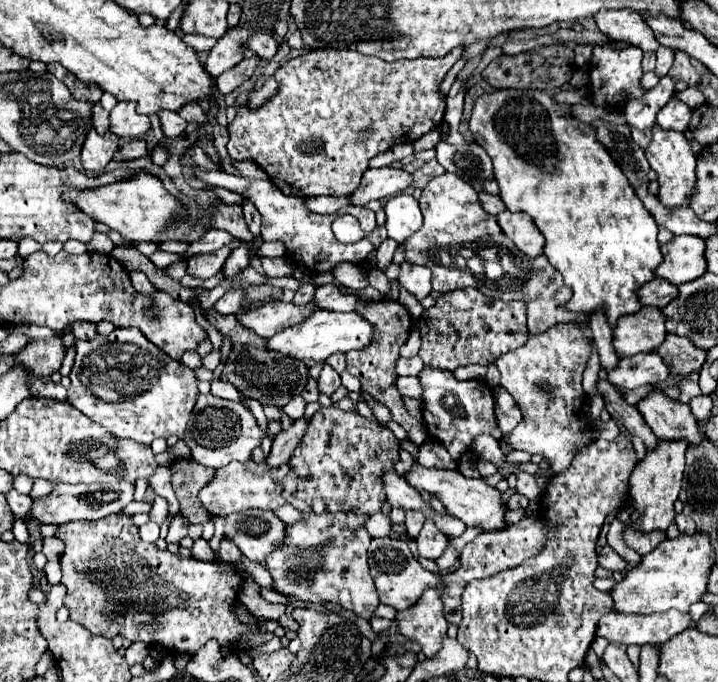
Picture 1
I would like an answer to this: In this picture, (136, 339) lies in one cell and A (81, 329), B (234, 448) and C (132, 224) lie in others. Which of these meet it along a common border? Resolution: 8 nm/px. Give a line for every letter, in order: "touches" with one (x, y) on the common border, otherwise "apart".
A: touches (87, 338)
B: touches (191, 415)
C: apart

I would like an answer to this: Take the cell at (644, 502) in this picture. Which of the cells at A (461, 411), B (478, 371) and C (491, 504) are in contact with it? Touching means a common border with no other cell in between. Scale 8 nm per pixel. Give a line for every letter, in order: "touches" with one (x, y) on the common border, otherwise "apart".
A: apart
B: apart
C: apart

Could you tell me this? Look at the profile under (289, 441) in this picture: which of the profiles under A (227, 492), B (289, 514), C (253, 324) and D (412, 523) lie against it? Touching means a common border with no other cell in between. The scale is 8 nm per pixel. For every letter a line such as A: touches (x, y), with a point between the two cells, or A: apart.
A: touches (276, 466)
B: apart
C: apart
D: apart

